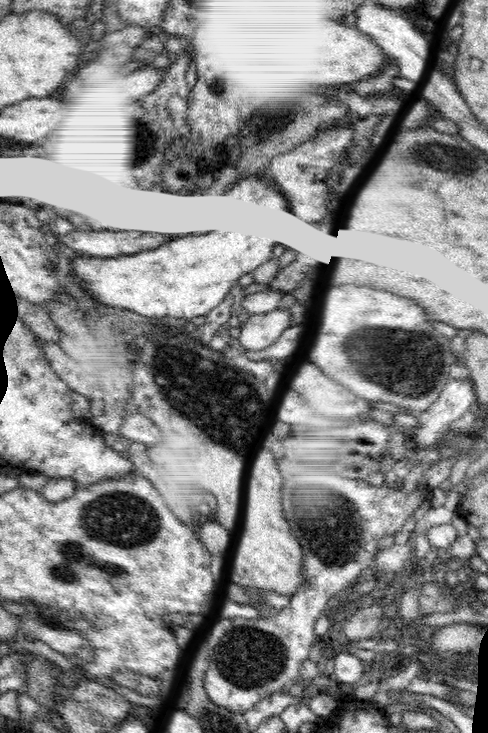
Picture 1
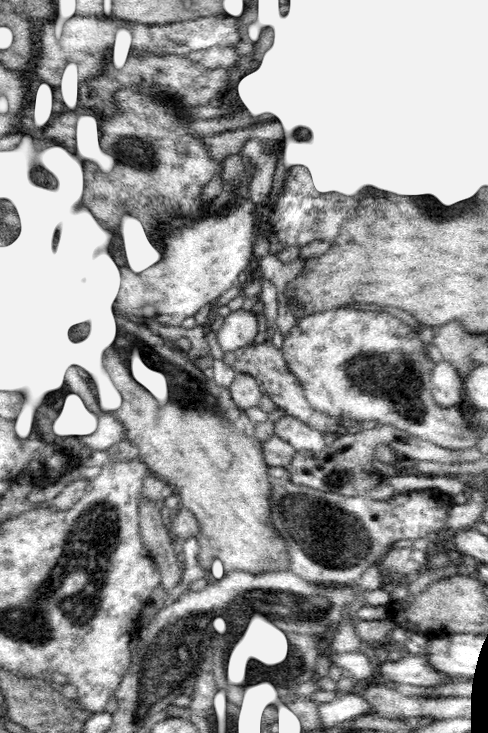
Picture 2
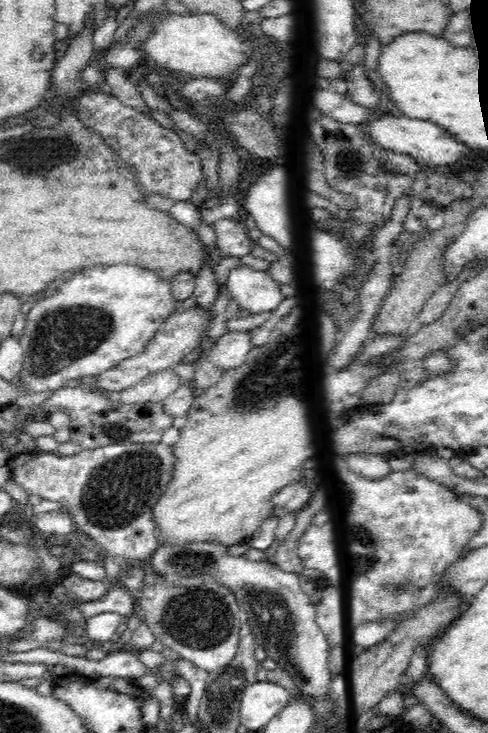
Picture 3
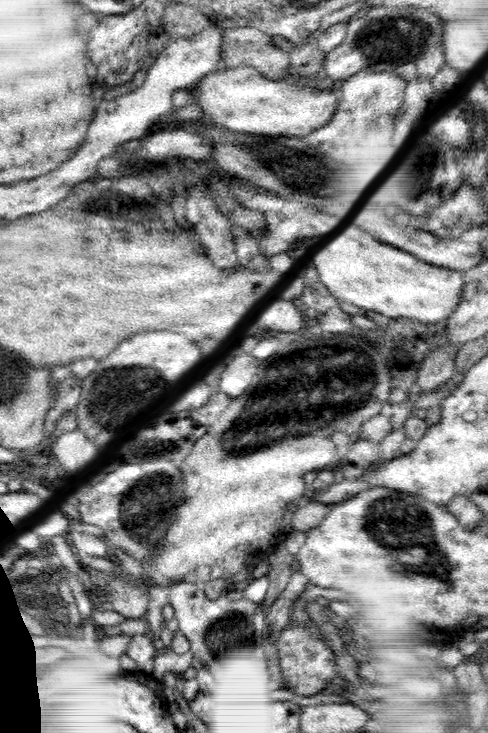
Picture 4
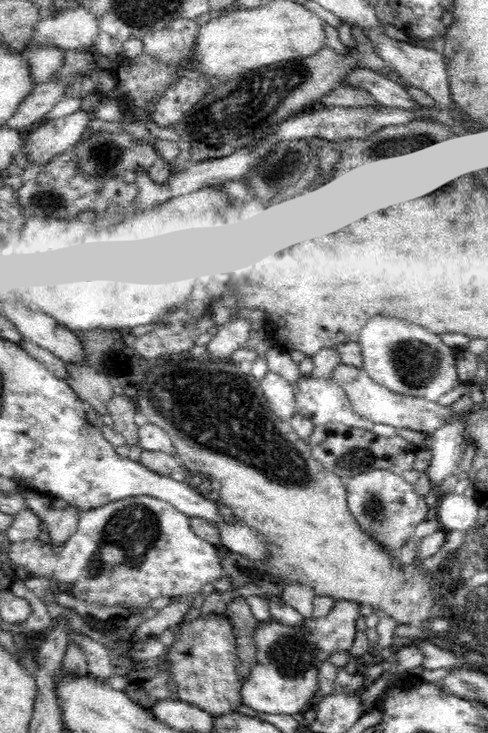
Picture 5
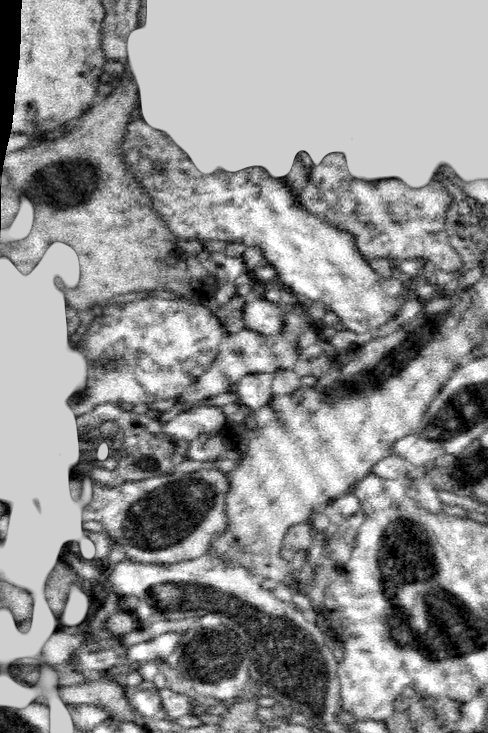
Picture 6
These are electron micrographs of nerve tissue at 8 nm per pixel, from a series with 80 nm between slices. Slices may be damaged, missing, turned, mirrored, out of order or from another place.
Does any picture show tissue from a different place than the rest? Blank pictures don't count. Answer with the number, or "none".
none

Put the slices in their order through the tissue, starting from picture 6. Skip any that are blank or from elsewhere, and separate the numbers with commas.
6, 2, 3, 1, 4, 5

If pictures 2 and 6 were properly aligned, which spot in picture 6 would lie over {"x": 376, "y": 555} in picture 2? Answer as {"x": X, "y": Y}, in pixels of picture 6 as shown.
{"x": 112, "y": 541}

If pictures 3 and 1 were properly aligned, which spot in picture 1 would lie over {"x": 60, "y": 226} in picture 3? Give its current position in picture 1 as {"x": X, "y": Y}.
{"x": 446, "y": 232}

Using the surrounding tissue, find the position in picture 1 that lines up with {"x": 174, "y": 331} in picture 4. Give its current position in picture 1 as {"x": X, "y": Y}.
{"x": 344, "y": 288}

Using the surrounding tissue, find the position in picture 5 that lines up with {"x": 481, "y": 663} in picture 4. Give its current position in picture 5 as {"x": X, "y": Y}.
{"x": 58, "y": 663}

